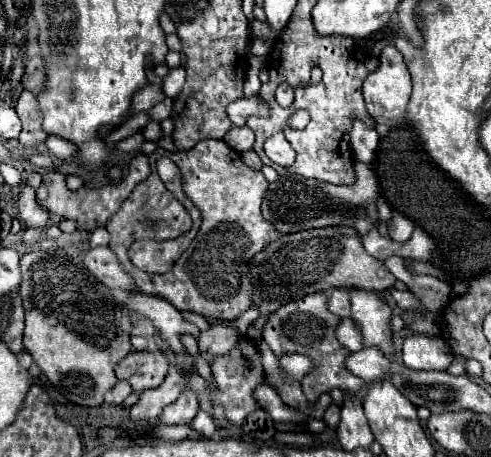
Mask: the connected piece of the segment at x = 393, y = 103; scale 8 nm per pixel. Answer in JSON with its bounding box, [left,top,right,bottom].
[363,47,411,125]

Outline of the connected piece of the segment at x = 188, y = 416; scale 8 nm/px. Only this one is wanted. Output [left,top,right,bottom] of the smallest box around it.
[159,393,199,425]

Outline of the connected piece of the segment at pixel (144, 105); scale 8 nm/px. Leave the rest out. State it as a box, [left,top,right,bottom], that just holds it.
[133,85,165,113]

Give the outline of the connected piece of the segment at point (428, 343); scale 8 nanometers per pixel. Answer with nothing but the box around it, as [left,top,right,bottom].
[403,334,451,371]

